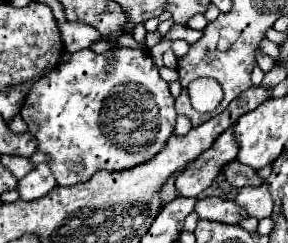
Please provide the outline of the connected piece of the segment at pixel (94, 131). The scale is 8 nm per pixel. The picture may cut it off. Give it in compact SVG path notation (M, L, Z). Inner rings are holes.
M113 48L103 54L79 50L71 54L67 64L61 64L45 78L37 80L25 98L21 116L29 130L39 140L39 152L49 154L49 168L59 186L87 182L97 170L127 170L143 160L151 160L175 130L175 104L167 82L159 76L149 52L139 48Z

